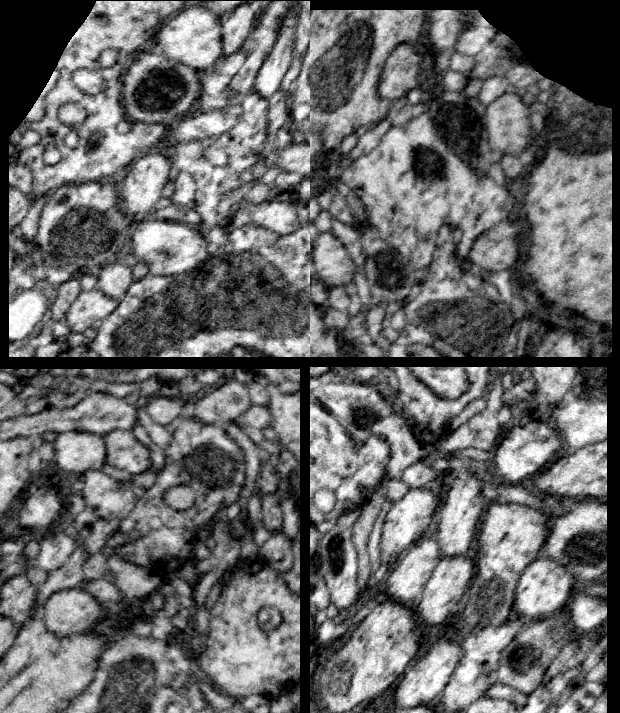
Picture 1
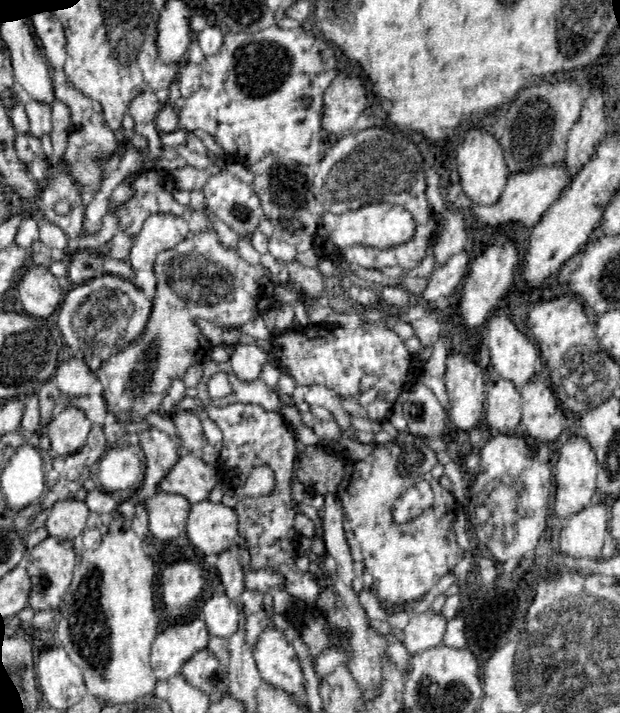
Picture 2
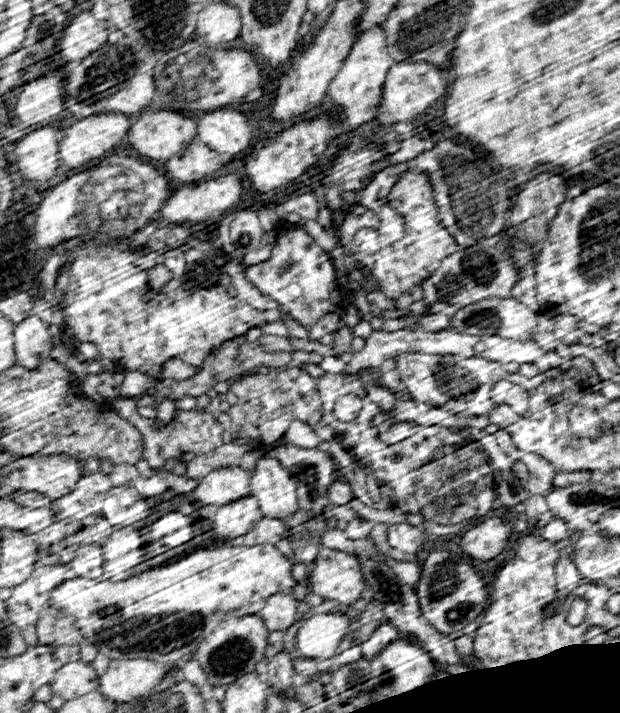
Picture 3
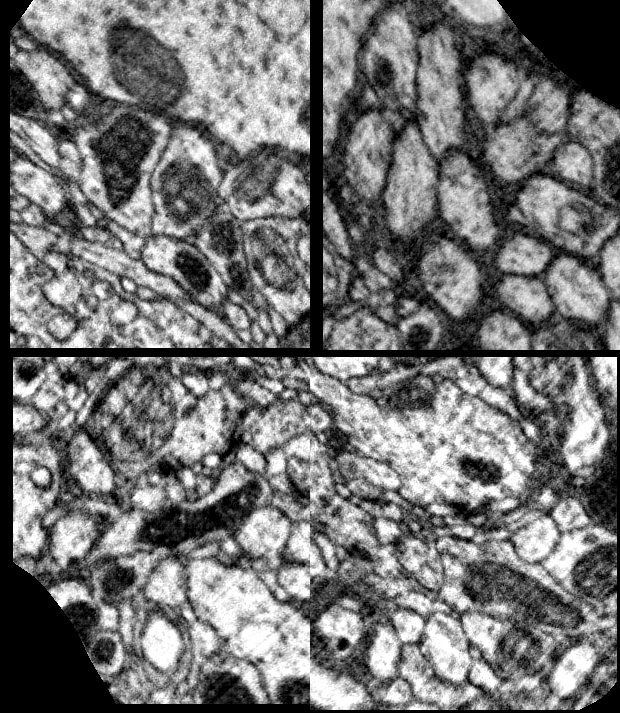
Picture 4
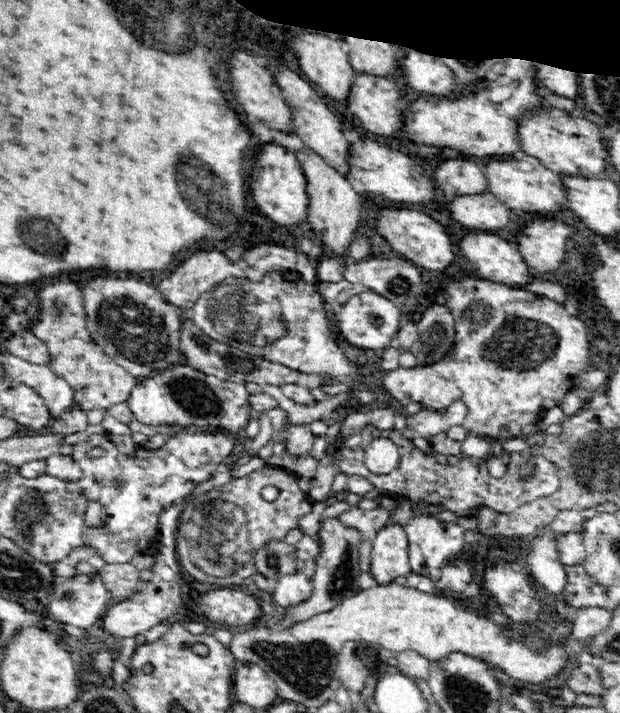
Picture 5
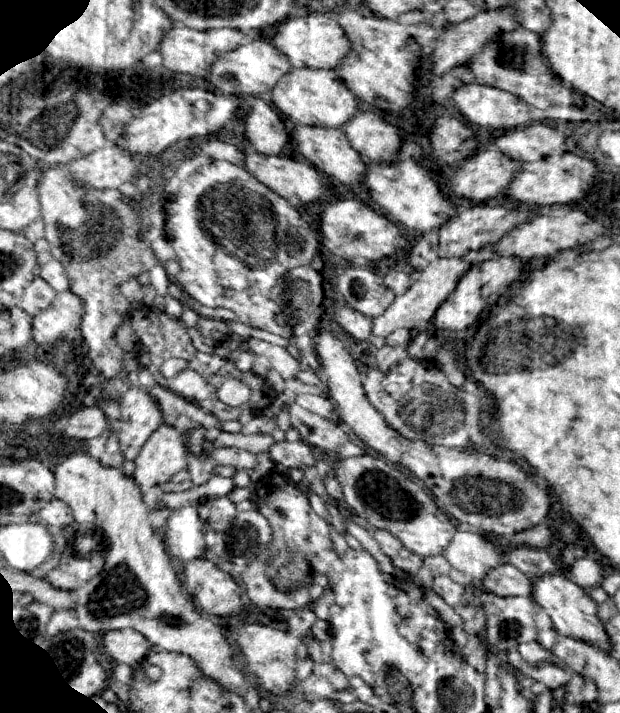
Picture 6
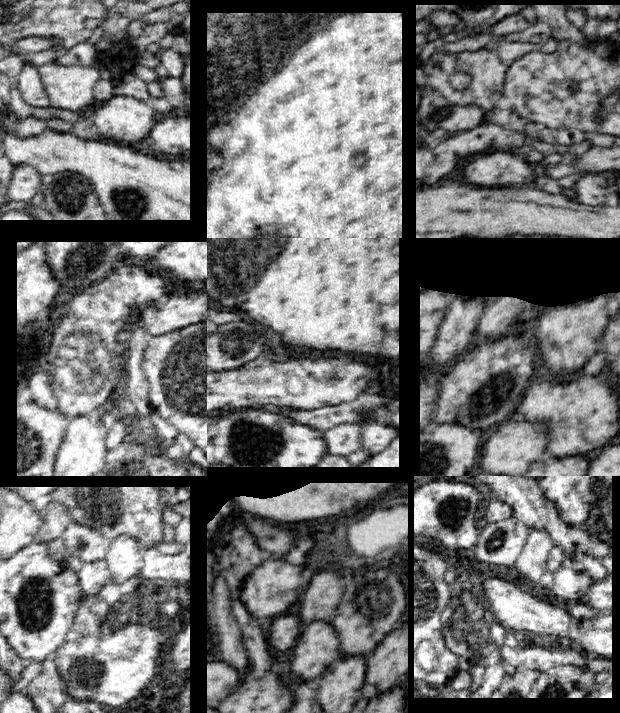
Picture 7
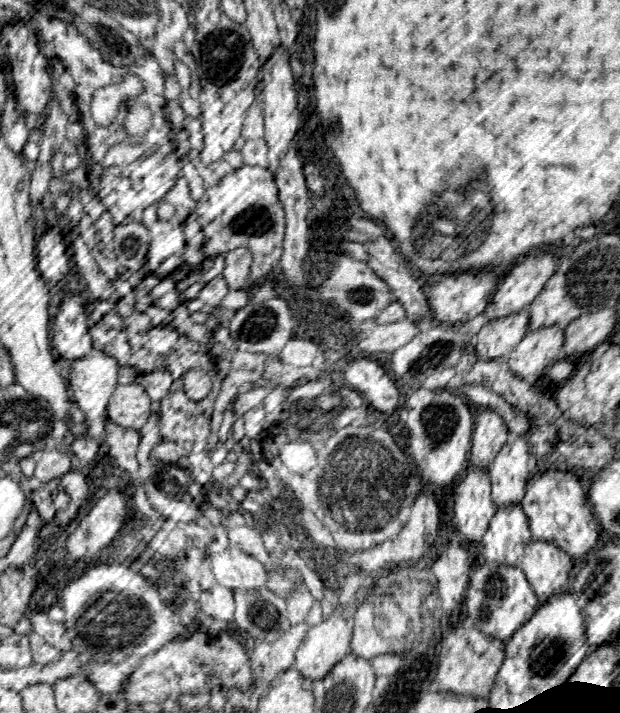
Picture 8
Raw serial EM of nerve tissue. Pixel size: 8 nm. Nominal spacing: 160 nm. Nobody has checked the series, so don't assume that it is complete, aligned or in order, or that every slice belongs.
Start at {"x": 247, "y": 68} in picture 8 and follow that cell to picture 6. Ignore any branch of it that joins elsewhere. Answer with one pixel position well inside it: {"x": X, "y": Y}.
{"x": 508, "y": 621}

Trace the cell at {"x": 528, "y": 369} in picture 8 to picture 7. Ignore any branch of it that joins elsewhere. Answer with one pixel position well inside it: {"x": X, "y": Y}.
{"x": 317, "y": 646}

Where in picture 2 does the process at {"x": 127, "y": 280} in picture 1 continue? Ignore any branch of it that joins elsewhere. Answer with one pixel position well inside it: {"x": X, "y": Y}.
{"x": 74, "y": 378}

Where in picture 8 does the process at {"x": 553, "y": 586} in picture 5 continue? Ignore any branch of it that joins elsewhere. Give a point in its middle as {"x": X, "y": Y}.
{"x": 238, "y": 570}

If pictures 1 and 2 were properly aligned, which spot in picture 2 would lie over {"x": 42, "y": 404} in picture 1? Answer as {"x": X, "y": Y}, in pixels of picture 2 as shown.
{"x": 108, "y": 493}

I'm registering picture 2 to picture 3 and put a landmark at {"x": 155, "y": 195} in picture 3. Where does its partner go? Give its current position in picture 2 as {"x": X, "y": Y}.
{"x": 491, "y": 465}

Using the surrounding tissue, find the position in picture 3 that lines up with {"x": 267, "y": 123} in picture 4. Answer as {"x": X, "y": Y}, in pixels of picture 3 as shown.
{"x": 488, "y": 147}

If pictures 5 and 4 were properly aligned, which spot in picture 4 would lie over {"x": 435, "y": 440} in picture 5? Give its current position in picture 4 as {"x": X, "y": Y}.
{"x": 340, "y": 477}

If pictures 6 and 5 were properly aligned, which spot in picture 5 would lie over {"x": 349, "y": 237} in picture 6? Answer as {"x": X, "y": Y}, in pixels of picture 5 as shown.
{"x": 440, "y": 260}

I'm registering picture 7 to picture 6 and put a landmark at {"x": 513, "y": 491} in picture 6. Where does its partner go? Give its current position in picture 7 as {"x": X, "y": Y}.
{"x": 348, "y": 360}

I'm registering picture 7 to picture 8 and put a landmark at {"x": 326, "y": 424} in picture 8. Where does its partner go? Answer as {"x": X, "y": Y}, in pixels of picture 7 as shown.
{"x": 453, "y": 627}

